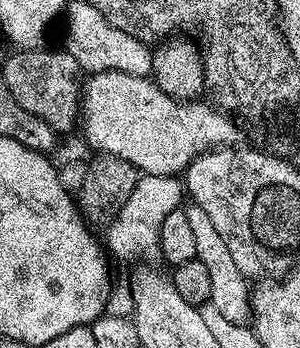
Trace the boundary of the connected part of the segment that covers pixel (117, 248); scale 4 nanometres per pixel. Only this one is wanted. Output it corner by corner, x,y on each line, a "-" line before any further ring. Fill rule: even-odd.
141,175
132,190
132,195
124,202
116,215
113,215
106,228
104,242
107,251
124,266
134,266
142,258
155,258
159,255
160,227
168,213
181,207
184,199
183,181
175,175

